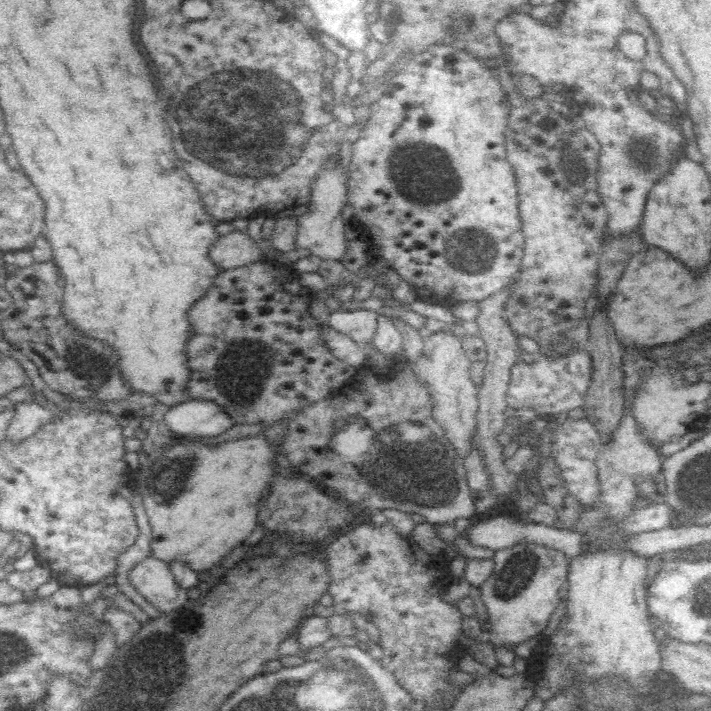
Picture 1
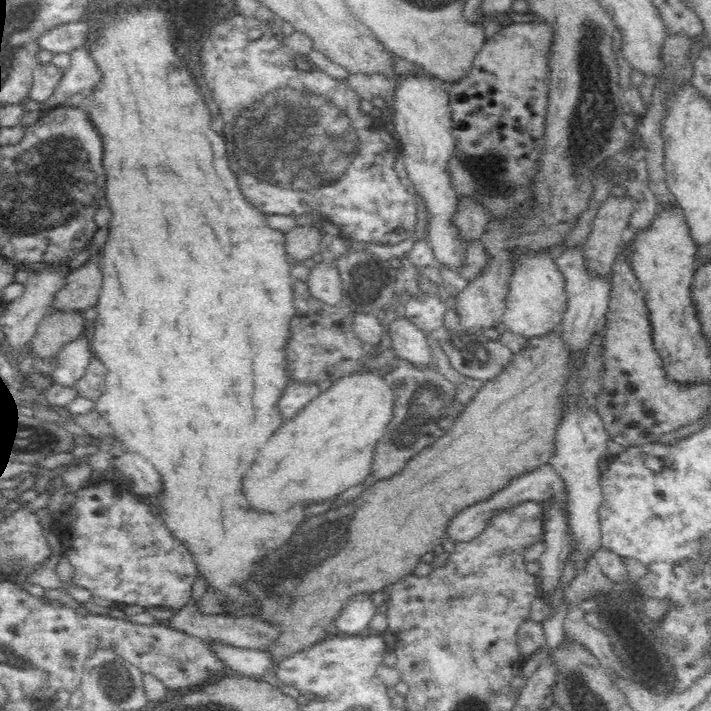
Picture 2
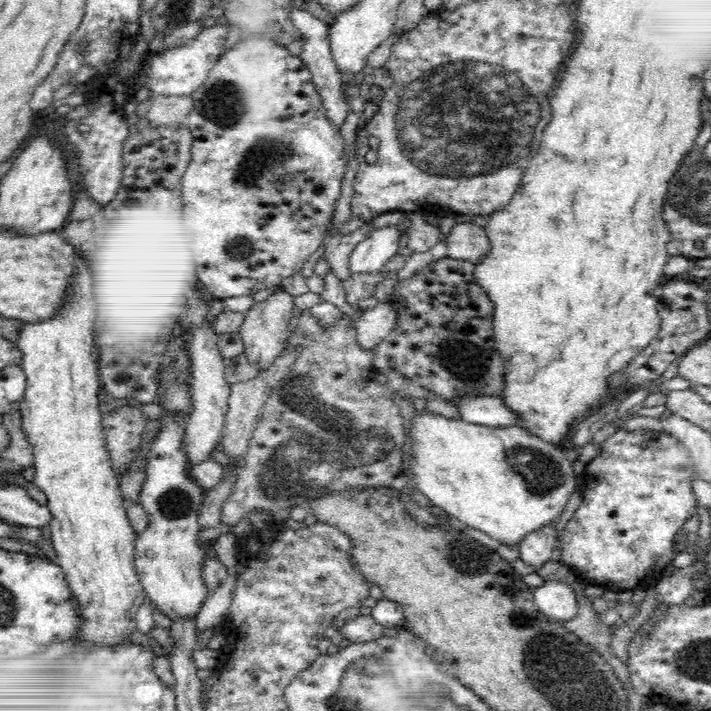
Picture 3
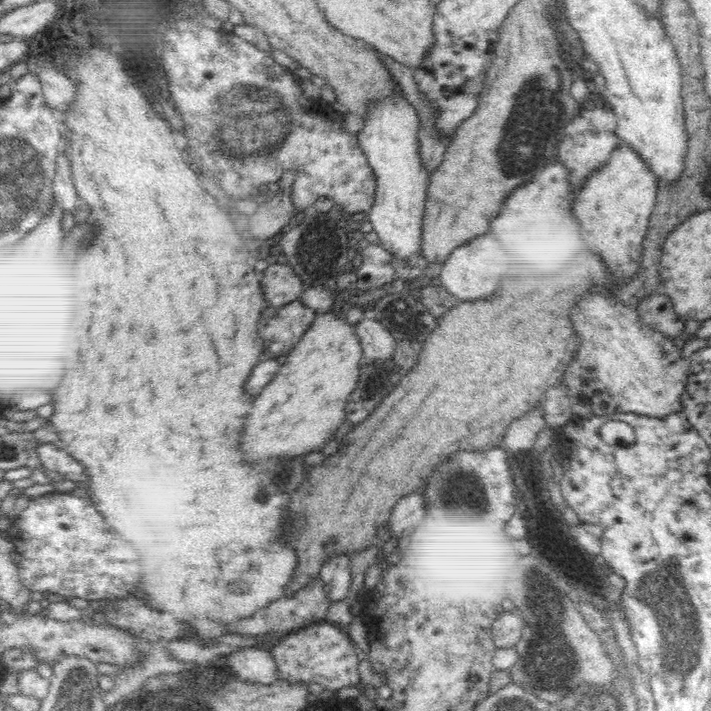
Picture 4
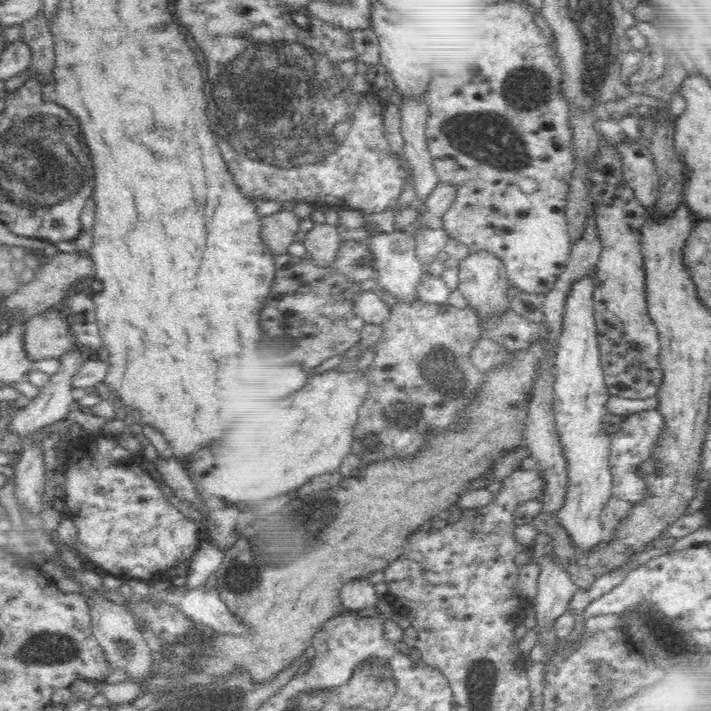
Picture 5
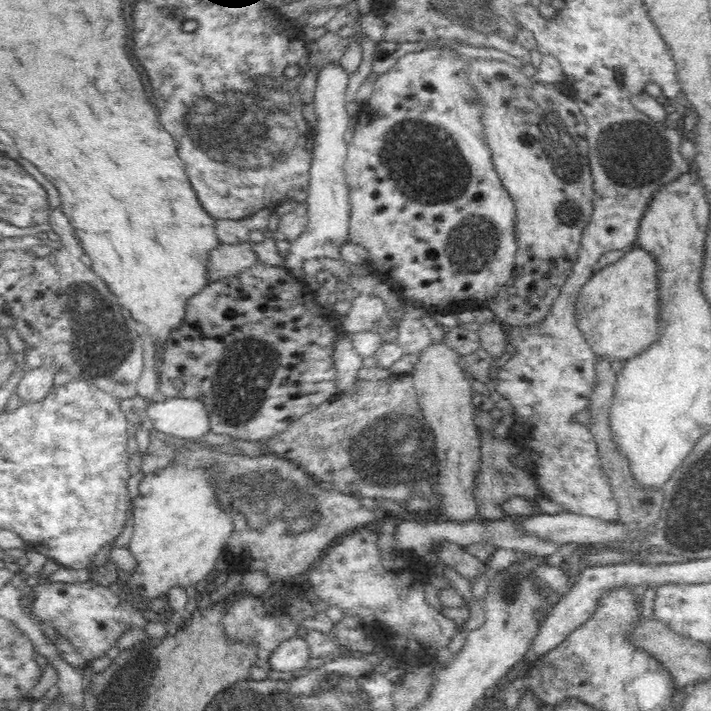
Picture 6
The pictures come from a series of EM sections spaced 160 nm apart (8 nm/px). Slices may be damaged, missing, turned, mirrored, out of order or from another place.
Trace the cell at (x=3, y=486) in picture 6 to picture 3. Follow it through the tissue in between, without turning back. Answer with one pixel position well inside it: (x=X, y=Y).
(x=634, y=498)

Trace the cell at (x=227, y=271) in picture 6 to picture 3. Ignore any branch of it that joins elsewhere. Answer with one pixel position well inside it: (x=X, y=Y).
(x=466, y=242)

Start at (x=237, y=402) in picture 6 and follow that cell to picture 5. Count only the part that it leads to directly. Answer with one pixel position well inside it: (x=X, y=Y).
(x=306, y=322)

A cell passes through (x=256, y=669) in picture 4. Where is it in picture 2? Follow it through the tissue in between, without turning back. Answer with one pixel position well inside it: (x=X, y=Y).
(x=253, y=665)

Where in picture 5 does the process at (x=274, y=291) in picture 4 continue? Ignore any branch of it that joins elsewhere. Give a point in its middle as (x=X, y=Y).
(x=323, y=242)

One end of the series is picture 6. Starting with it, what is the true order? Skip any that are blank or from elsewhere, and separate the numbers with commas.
6, 1, 3, 5, 2, 4

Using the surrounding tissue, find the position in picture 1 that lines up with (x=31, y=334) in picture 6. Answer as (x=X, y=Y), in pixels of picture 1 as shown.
(x=21, y=357)

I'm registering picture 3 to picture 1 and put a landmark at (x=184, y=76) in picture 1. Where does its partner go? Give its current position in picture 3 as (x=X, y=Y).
(x=526, y=74)

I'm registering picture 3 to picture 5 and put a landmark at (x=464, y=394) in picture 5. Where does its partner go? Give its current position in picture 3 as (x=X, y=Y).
(x=286, y=398)

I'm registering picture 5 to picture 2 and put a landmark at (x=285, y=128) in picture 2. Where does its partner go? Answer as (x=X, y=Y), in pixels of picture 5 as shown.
(x=276, y=89)

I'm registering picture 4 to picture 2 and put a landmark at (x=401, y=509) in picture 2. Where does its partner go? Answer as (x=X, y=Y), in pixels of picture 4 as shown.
(x=368, y=481)

